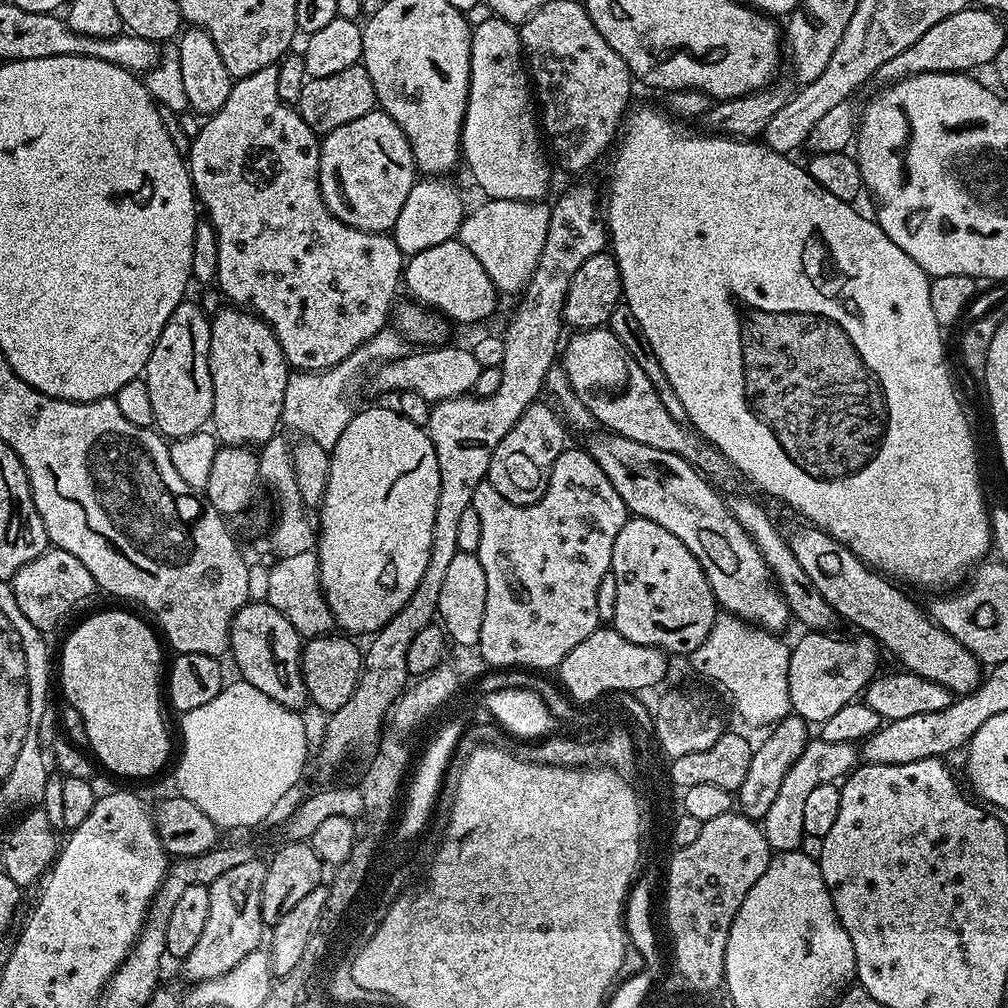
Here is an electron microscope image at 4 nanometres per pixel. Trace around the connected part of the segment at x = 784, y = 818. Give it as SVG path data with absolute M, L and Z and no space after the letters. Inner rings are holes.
M819 738L809 739L805 749L798 759L790 766L789 773L782 779L782 786L779 787L778 796L770 804L764 818L762 827L764 837L768 840L773 853L794 852L805 843L804 827L802 826L803 808L806 806L806 798L814 790L814 786L827 784L832 776L847 777L848 773L858 764L857 745L846 742L826 742Z

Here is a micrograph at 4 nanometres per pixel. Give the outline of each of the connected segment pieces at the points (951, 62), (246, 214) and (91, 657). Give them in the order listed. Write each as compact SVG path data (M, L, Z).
M983 6L964 8L958 14L950 14L942 18L942 22L934 22L914 46L902 50L890 62L886 62L876 72L875 79L881 80L881 85L887 86L913 76L918 72L966 72L971 73L972 68L980 68L991 65L992 60L1002 50L1006 43L1004 36L1004 24L999 15L989 12Z
M276 64L266 66L249 76L239 77L233 83L229 97L216 113L204 120L202 130L191 137L191 148L186 155L188 173L192 176L192 187L196 189L196 199L208 211L207 223L211 224L218 238L218 287L224 294L225 301L251 310L265 320L274 330L278 342L293 369L301 372L323 372L332 370L336 364L342 364L348 355L358 346L370 339L389 323L390 313L394 308L392 299L396 296L404 275L406 257L400 252L391 235L379 232L363 232L354 226L346 226L330 214L326 202L320 193L320 142L321 137L300 117L293 105L285 104L278 98L278 67Z
M96 612L93 616L86 617L62 640L62 647L59 649L60 684L64 687L65 696L63 699L72 704L78 714L82 714L91 755L98 761L99 767L101 764L106 771L113 772L116 776L129 776L132 780L154 775L167 762L168 755L172 752L172 740L164 725L161 641L157 633L153 632L138 617L131 616L128 612Z

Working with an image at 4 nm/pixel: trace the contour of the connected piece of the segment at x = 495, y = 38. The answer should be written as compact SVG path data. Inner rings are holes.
M489 16L489 20L472 28L468 105L460 139L462 160L465 165L468 163L485 197L543 201L552 180L553 165L546 155L538 127L534 92L520 47L520 29L501 16Z

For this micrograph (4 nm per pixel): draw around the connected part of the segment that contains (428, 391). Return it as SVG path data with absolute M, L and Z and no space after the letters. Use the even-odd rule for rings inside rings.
M449 346L425 347L409 351L408 355L379 365L376 380L384 392L399 394L417 392L430 402L449 400L455 396L469 395L478 382L481 367L474 358L471 347L448 348Z

